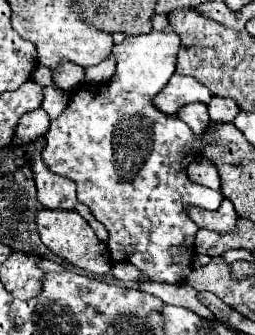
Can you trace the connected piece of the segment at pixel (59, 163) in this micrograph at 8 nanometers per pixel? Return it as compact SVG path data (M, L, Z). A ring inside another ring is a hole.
M171 25L167 31L153 29L147 35L125 37L121 45L113 47L113 55L117 57L113 79L105 85L83 85L83 89L73 93L71 105L51 123L51 129L45 135L47 147L43 151L43 161L49 171L75 181L77 199L91 209L99 223L105 225L111 259L115 263L133 263L151 281L163 283L183 283L193 271L193 243L199 227L189 219L187 209L217 209L223 201L221 193L193 183L187 177L187 165L201 155L205 145L203 135L195 135L179 117L165 115L151 105L153 95L159 93L175 73L179 45L181 39Z

